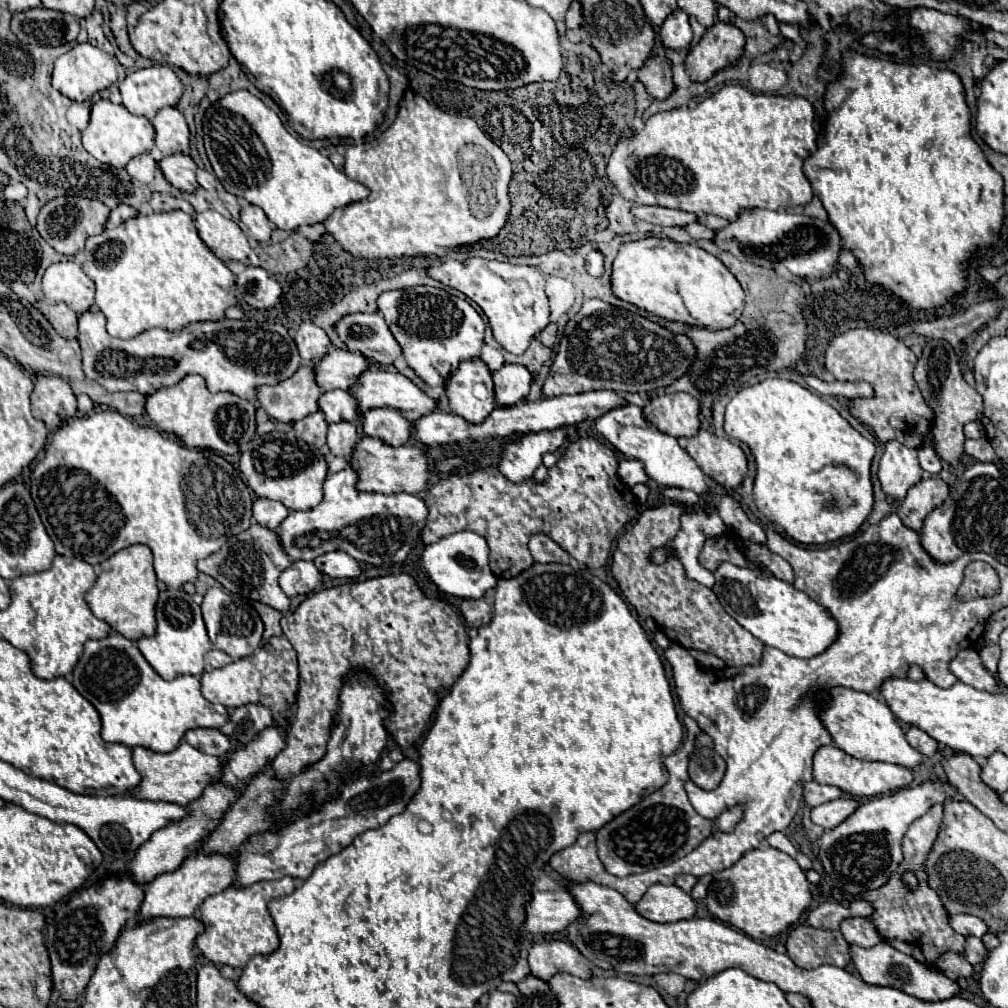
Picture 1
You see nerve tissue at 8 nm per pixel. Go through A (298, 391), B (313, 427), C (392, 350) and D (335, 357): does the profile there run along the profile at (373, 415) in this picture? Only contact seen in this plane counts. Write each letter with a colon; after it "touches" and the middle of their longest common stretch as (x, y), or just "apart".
A: apart
B: apart
C: apart
D: apart

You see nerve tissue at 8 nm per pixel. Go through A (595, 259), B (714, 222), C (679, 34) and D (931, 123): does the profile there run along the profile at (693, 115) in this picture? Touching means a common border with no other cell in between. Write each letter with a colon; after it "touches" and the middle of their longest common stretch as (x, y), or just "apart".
A: apart
B: touches (715, 215)
C: apart
D: touches (803, 164)

